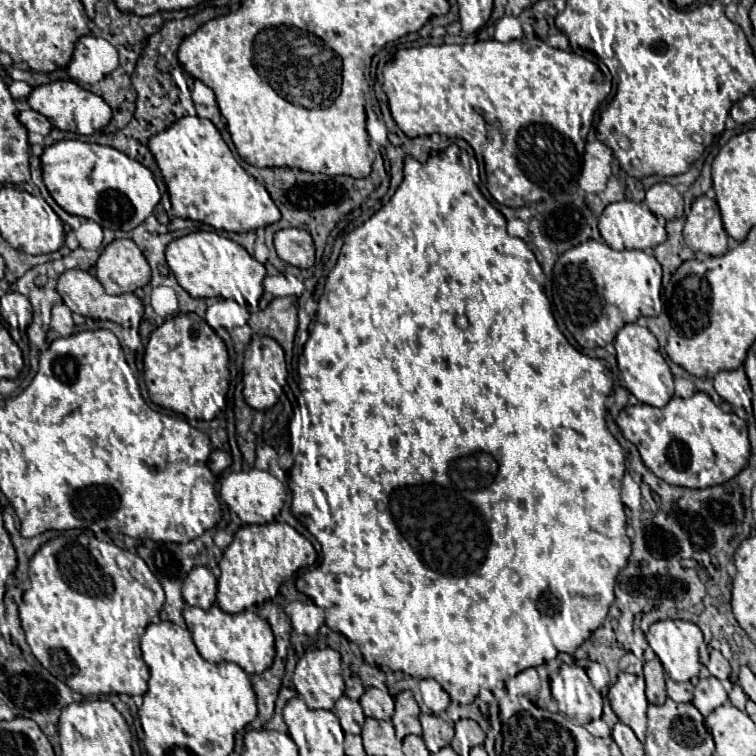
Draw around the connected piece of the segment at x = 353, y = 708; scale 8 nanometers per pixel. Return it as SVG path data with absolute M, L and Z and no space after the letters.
M342 695L336 701L334 713L340 719L340 725L346 733L356 733L356 735L360 733L360 727L364 725L364 713L362 713L362 707L358 701L352 701L346 695Z

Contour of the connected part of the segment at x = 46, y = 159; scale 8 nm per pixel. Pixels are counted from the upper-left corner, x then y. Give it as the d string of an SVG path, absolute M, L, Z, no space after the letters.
M76 139L58 141L44 149L42 177L52 199L70 215L92 219L104 229L132 231L160 201L160 191L150 169L114 147L82 143Z

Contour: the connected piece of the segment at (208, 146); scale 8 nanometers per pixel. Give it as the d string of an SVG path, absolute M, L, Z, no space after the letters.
M182 117L172 127L156 133L148 141L148 149L162 171L175 216L202 221L228 233L254 231L280 219L268 191L240 167L212 121Z

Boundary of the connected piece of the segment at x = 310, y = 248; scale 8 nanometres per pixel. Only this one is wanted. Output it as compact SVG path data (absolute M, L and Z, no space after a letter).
M280 229L274 235L274 247L282 261L298 269L314 265L314 243L304 229Z

